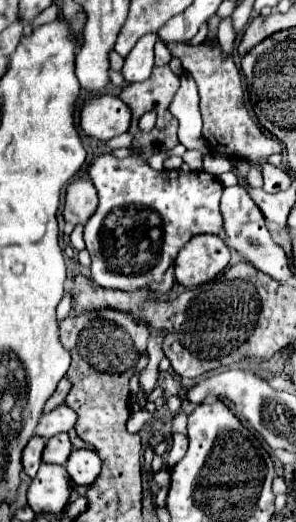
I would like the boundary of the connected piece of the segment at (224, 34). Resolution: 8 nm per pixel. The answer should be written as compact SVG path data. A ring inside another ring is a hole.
M227 17L227 19L221 21L221 25L219 25L219 35L217 35L217 37L219 37L219 43L221 43L221 47L223 47L223 55L225 55L225 57L233 55L237 33L235 33L235 29L233 29L231 17Z

